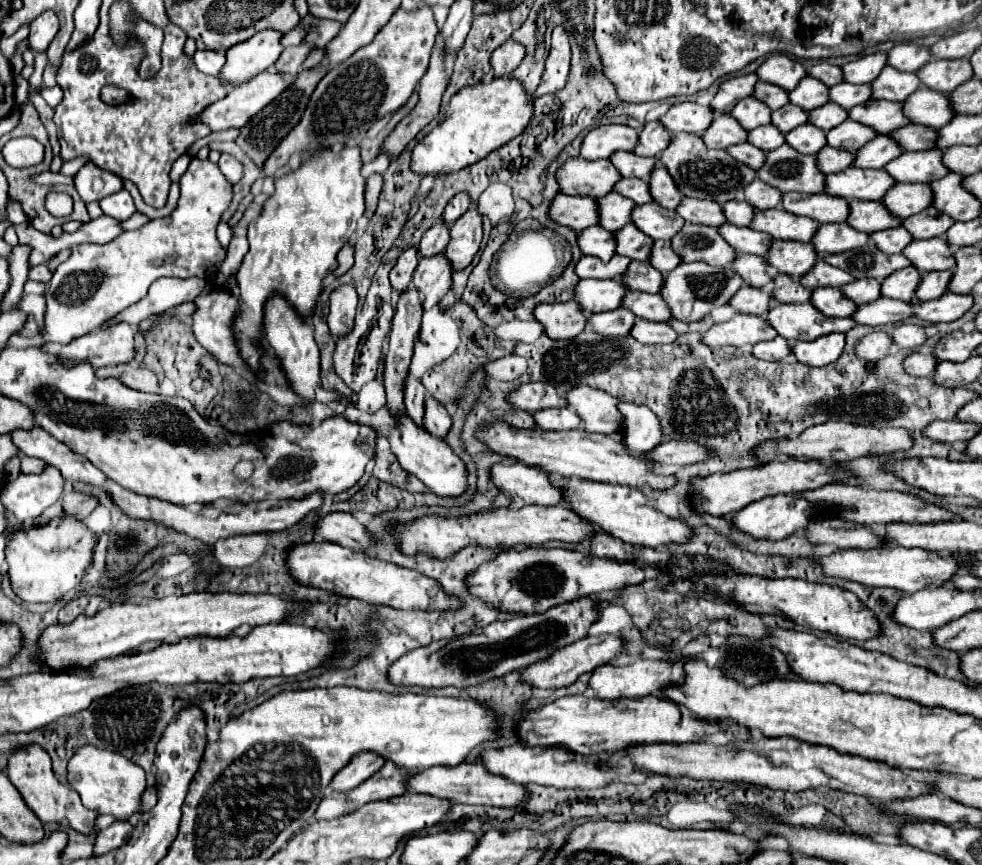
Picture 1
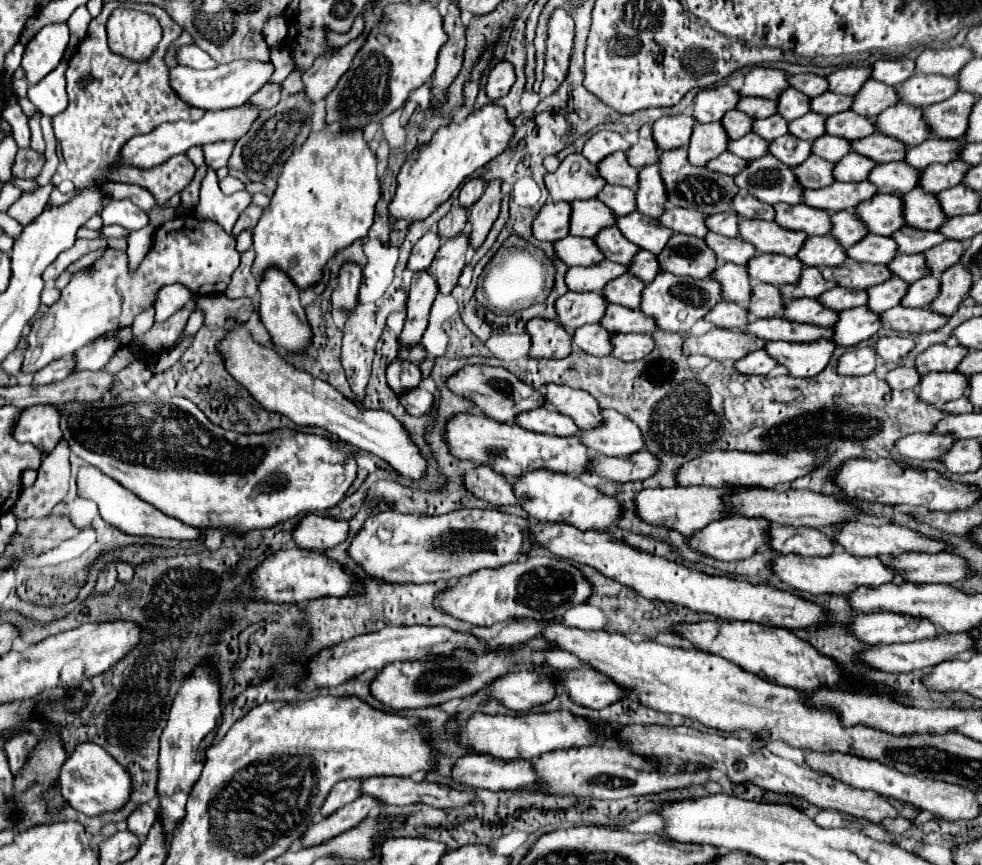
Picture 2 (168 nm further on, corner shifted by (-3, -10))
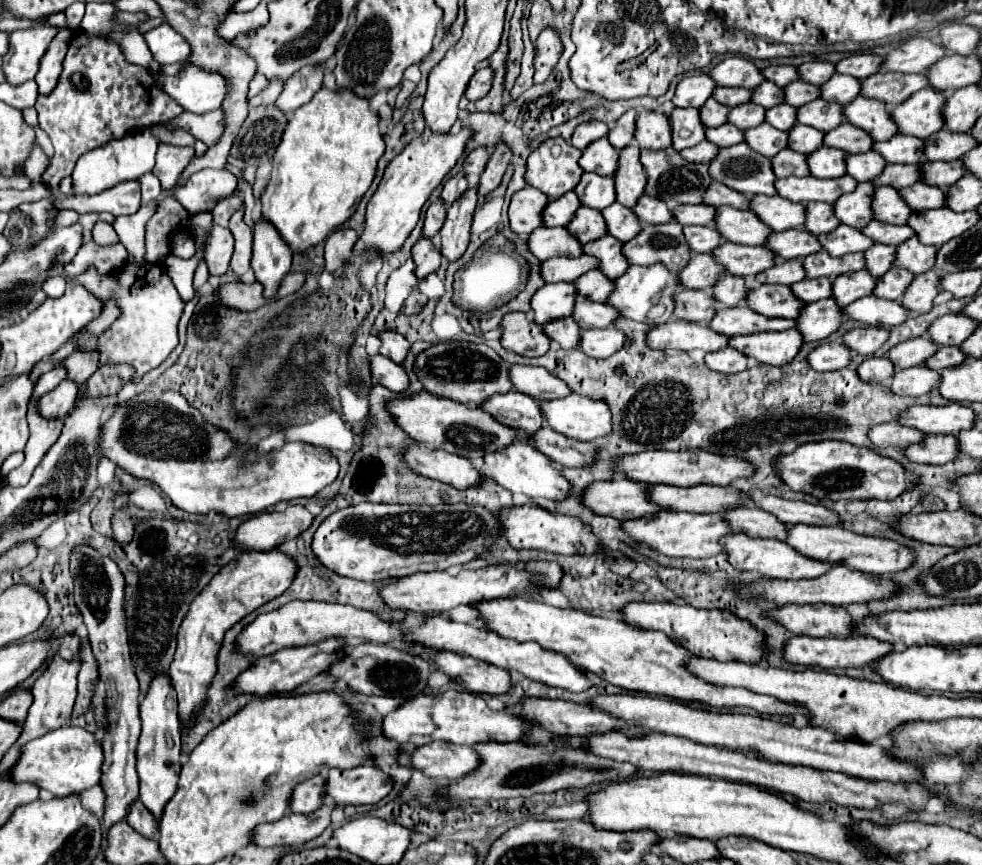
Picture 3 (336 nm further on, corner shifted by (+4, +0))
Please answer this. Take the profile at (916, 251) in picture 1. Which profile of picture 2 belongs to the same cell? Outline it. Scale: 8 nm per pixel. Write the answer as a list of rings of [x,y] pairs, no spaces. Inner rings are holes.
[[[897,254],[887,264],[887,268],[891,270],[893,276],[905,280],[907,284],[913,284],[915,280],[929,274],[929,270],[925,268],[925,256],[923,254]]]

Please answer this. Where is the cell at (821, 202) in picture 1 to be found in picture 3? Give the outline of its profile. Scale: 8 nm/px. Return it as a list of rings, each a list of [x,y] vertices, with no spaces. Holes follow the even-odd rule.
[[[756,194],[752,198],[752,208],[754,214],[764,220],[774,232],[782,232],[788,228],[802,228],[806,220],[806,206],[790,202],[782,196],[764,196]]]

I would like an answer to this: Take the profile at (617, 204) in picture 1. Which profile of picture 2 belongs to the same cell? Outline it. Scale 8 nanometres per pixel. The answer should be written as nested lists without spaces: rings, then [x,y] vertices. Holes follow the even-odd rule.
[[[595,198],[571,202],[571,222],[569,222],[571,236],[593,238],[601,228],[613,224],[615,224],[615,216],[603,202]]]

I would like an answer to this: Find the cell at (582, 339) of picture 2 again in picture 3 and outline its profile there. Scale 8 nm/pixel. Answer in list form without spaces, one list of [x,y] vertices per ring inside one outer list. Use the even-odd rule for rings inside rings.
[[[568,318],[568,320],[554,320],[554,322],[548,322],[544,324],[544,332],[560,342],[560,346],[564,350],[570,350],[570,348],[578,348],[580,346],[580,336],[582,336],[582,330],[580,326],[576,324],[576,320]]]

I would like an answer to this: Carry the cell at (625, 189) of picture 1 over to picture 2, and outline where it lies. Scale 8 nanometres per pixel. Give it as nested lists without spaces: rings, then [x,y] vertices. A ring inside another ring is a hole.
[[[605,184],[605,188],[597,194],[597,200],[605,202],[615,216],[625,216],[635,210],[635,190],[625,186]]]

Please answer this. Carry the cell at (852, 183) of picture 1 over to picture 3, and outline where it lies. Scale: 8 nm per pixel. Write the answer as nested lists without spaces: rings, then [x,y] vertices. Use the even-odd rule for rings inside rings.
[[[806,176],[806,178],[782,178],[776,180],[776,190],[782,198],[788,198],[792,202],[828,202],[834,204],[842,194],[846,192],[854,192],[854,188],[858,186],[858,182],[852,176],[840,176],[840,178],[832,178],[832,180],[820,180],[814,176]]]

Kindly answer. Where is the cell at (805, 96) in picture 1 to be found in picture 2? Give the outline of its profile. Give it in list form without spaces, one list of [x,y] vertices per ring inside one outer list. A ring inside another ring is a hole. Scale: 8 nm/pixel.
[[[787,88],[779,98],[777,98],[777,114],[781,114],[787,122],[801,118],[803,114],[809,112],[809,96],[795,92],[793,88]]]

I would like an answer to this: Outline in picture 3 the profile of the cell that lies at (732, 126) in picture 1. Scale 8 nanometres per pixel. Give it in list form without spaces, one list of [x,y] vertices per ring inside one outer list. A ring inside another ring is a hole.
[[[676,108],[670,114],[670,122],[672,122],[672,146],[678,152],[706,140],[706,126],[700,120],[700,110]]]

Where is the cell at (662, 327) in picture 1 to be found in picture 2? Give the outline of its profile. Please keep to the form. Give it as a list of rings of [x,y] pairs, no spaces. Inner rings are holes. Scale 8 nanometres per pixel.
[[[615,334],[611,338],[611,346],[613,346],[611,356],[623,362],[641,360],[653,350],[649,334]]]

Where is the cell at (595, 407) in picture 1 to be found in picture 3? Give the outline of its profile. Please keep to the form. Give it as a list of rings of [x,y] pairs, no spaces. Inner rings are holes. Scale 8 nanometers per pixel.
[[[512,366],[510,376],[518,392],[524,392],[538,402],[550,402],[572,394],[572,388],[564,380],[538,366]]]

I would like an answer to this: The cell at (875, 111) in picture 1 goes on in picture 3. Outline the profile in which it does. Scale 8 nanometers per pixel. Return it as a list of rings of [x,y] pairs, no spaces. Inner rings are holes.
[[[814,100],[812,104],[804,104],[798,108],[798,124],[806,124],[818,128],[822,132],[830,132],[844,122],[844,108],[834,102]]]

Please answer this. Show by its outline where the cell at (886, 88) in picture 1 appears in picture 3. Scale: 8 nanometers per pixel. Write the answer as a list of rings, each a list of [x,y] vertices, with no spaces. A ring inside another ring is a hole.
[[[836,74],[832,76],[832,80],[828,80],[828,84],[822,84],[822,98],[828,102],[838,102],[842,106],[856,100],[858,94],[860,94],[860,80],[856,80],[854,76]]]

